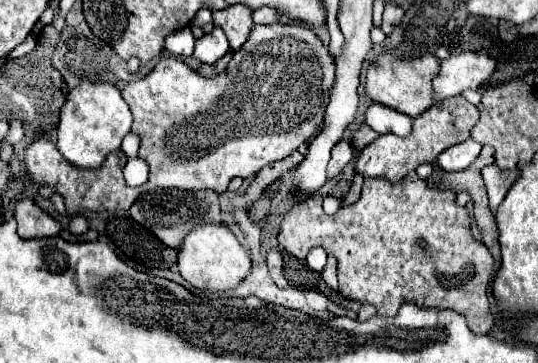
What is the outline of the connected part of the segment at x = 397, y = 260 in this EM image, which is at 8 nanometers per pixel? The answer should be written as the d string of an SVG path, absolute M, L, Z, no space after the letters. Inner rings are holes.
M412 171L398 183L390 183L388 179L380 177L366 177L360 199L342 207L336 215L326 215L322 211L322 197L318 193L310 195L300 209L292 209L292 213L288 213L288 219L282 223L278 233L278 245L296 259L306 259L308 251L314 247L324 247L326 253L336 255L340 295L358 299L362 305L370 303L378 309L380 315L396 315L404 301L412 301L418 307L452 309L462 313L468 319L468 327L476 335L484 335L494 325L486 297L494 263L486 245L474 239L470 225L470 215L464 207L456 205L454 191L428 185L428 181L420 179Z

